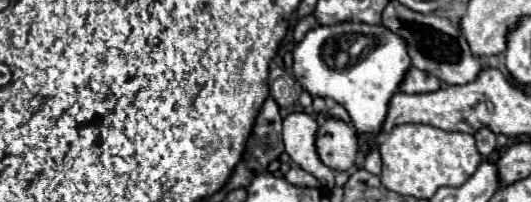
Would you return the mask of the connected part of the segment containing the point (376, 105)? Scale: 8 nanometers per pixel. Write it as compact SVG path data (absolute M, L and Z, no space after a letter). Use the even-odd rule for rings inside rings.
M342 22L334 26L316 26L294 48L294 78L312 96L332 98L346 108L358 140L364 144L362 156L368 156L370 150L378 146L390 100L398 92L410 66L406 40L382 28L382 24ZM354 44L360 46L358 54L352 54Z

